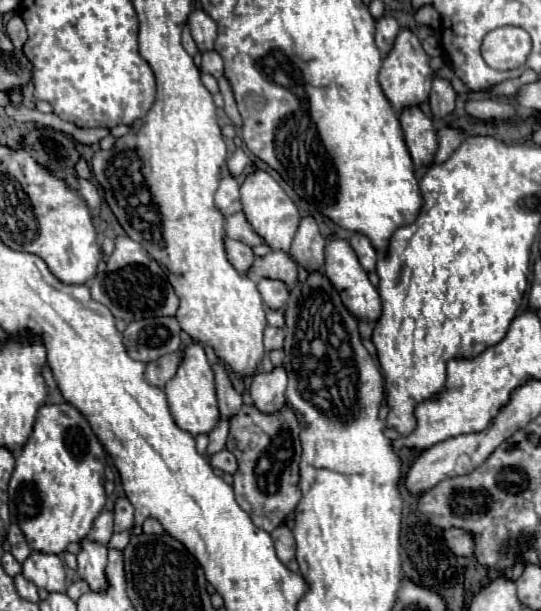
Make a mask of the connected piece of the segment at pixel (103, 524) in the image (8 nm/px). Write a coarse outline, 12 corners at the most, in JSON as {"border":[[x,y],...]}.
{"border":[[100,512],[88,540],[108,544],[112,536],[112,512]]}

